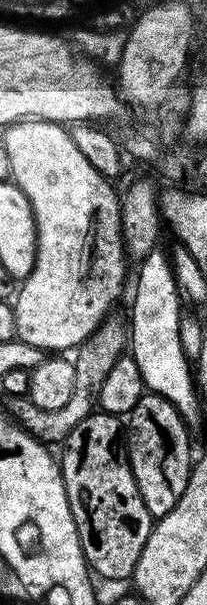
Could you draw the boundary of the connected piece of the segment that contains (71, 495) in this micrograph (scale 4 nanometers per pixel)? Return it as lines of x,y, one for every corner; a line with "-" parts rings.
93,411
70,431
62,449
66,495
89,570
97,578
105,577
108,581
131,578
154,519
150,511
146,511
146,503
142,503
142,495
128,462
121,418
115,413

